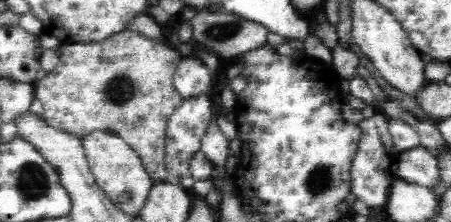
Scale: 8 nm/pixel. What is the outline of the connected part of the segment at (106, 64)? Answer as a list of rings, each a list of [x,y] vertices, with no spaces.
[[[131,30],[116,33],[101,42],[67,44],[58,65],[36,83],[35,97],[42,103],[42,118],[48,125],[80,139],[94,130],[110,131],[110,134],[118,135],[138,154],[154,182],[164,182],[167,176],[167,121],[182,100],[173,86],[174,72],[181,59],[177,48]]]

